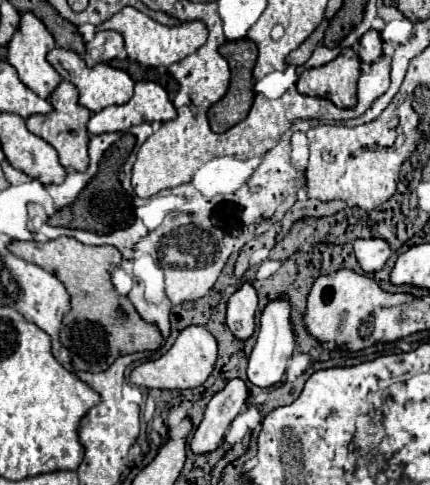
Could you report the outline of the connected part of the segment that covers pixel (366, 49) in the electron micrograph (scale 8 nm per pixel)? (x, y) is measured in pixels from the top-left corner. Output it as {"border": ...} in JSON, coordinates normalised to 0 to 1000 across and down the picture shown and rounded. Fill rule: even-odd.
{"border":[[[856,62],[833,91],[833,115],[842,128],[865,132],[884,111],[888,111],[888,78],[874,62]]]}

